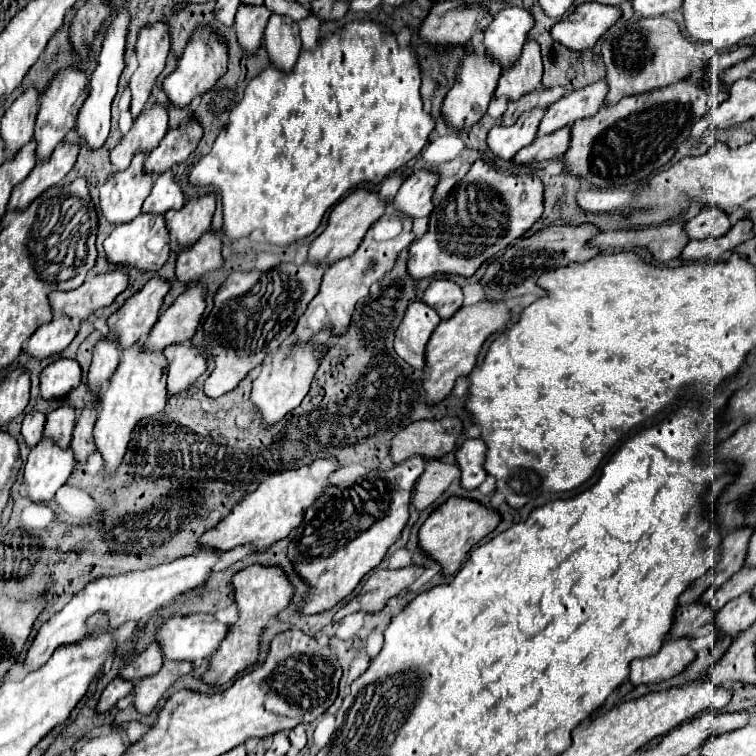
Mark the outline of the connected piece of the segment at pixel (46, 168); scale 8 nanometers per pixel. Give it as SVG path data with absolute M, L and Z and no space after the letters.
M60 143L52 153L48 163L38 163L32 173L20 183L10 197L8 211L24 211L34 199L38 199L46 189L58 185L66 173L74 167L78 155L78 145Z

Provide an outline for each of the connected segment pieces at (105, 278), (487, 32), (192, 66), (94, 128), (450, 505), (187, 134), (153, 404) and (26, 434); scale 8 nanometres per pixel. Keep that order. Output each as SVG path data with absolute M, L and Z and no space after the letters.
M114 269L104 275L88 277L74 291L54 291L50 295L52 311L60 311L70 319L84 321L98 309L108 307L118 293L122 293L128 285L128 275L122 269Z
M506 7L484 29L484 55L502 69L514 65L520 57L526 35L532 29L532 15L520 7Z
M196 29L190 43L186 45L186 49L180 57L178 69L164 79L162 87L164 87L170 103L174 107L186 107L192 103L194 97L208 93L214 87L214 83L224 75L226 61L228 61L228 51L224 47L222 37L214 35L212 29Z
M120 11L110 29L106 31L106 39L102 43L102 51L98 55L98 67L96 71L92 73L90 77L90 93L78 113L78 119L76 119L76 133L80 137L82 143L88 145L90 151L96 151L104 145L106 137L108 137L108 131L110 131L110 107L112 107L112 99L116 95L116 85L118 85L118 79L120 79L120 73L124 69L124 47L126 47L126 29L128 29L128 13L126 11Z
M448 497L440 507L436 507L430 517L420 527L420 547L426 551L428 557L436 559L442 565L444 575L454 575L464 561L468 559L470 551L500 525L502 517L498 511L480 505L474 499L464 497Z
M188 119L186 129L168 131L160 145L144 161L144 171L150 175L160 175L164 171L176 169L194 153L200 135L202 131L200 127L196 127L196 123L192 123L192 119Z
M140 343L122 353L120 365L110 379L106 393L102 395L102 405L98 407L98 419L94 425L94 441L96 449L104 459L104 475L112 477L120 467L128 441L134 427L154 413L160 413L166 405L166 387L164 387L164 367L166 359L162 355L140 355Z
M32 411L32 413L28 413L24 417L24 421L22 421L22 437L30 447L36 447L40 443L44 423L46 423L46 415L38 413L38 411Z

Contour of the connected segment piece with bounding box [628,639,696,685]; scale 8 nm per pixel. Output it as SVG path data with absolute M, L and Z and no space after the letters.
M690 639L664 641L660 651L648 659L636 659L630 663L630 683L660 683L678 675L692 659L696 651L690 647Z

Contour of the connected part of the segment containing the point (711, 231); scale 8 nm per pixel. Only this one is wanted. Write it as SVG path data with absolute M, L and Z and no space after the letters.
M704 207L696 217L688 219L684 229L690 239L704 239L704 237L720 237L726 235L732 227L730 215L724 211L716 211L716 207Z

